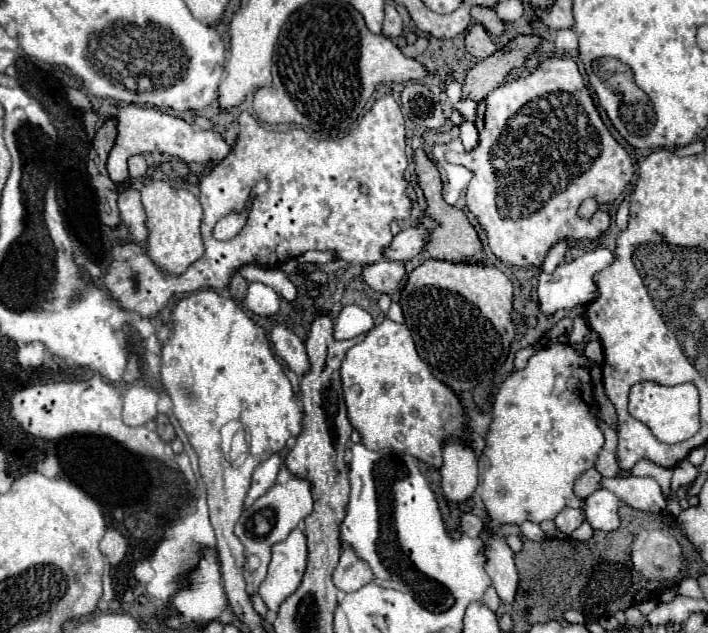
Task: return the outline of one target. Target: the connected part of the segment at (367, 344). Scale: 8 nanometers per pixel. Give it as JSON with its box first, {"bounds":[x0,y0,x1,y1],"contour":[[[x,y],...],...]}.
{"bounds":[341,320,465,466],"contour":[[[383,320],[363,342],[347,350],[341,364],[343,392],[349,422],[359,430],[369,450],[393,448],[411,454],[429,466],[441,466],[441,448],[447,440],[465,440],[465,416],[459,398],[441,384],[429,366],[417,356],[405,324]]]}

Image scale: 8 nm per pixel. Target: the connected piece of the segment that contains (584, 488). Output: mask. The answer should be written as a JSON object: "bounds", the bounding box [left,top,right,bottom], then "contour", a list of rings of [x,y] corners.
{"bounds":[575,468,601,498],"contour":[[[595,468],[583,472],[575,484],[575,492],[579,498],[587,498],[589,494],[593,494],[599,488],[601,488],[601,474]]]}

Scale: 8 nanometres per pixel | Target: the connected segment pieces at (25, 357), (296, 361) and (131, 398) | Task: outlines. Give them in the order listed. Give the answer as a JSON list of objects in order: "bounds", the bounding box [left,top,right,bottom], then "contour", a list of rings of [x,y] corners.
[{"bounds":[17,342,47,368],"contour":[[[29,342],[19,348],[17,360],[23,368],[39,368],[47,358],[47,348],[41,342]]]},{"bounds":[269,326,309,374],"contour":[[[275,326],[269,334],[277,356],[281,356],[295,374],[305,374],[309,370],[309,358],[303,346],[303,340],[285,326]]]},{"bounds":[123,384,159,426],"contour":[[[131,384],[125,392],[123,422],[129,426],[143,426],[157,416],[159,392],[147,384]]]}]

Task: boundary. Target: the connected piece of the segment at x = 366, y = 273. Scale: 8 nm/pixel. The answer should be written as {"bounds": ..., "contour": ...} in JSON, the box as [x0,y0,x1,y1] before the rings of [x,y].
{"bounds":[361,260,405,294],"contour":[[[379,260],[373,264],[363,266],[361,272],[363,280],[367,282],[369,288],[373,288],[375,292],[383,292],[383,294],[393,294],[401,288],[403,278],[405,278],[405,266],[397,264],[397,262],[387,262],[387,260]]]}

